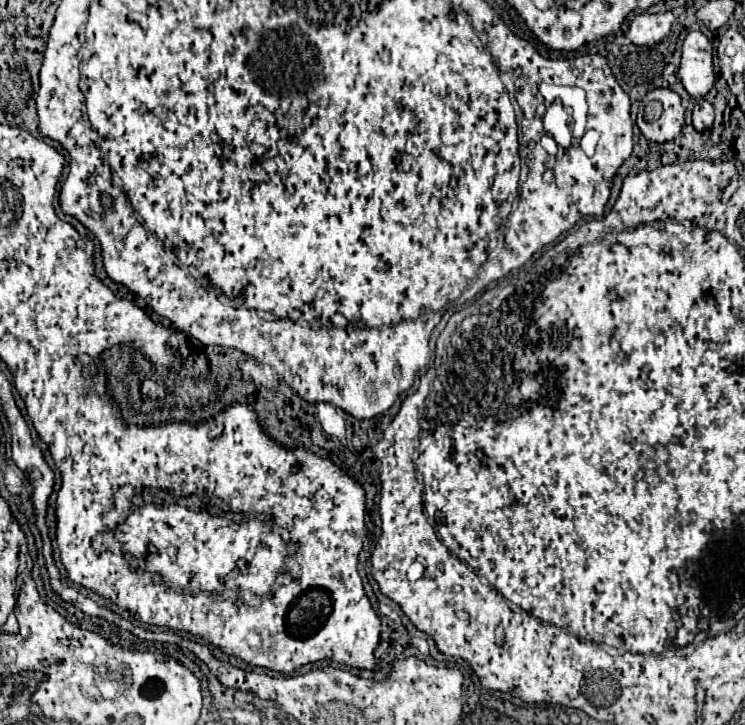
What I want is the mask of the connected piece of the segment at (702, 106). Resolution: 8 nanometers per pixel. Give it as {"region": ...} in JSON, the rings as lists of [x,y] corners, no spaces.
{"region":[[[699,100],[693,108],[693,126],[697,130],[707,130],[713,124],[713,106],[707,100]]]}

